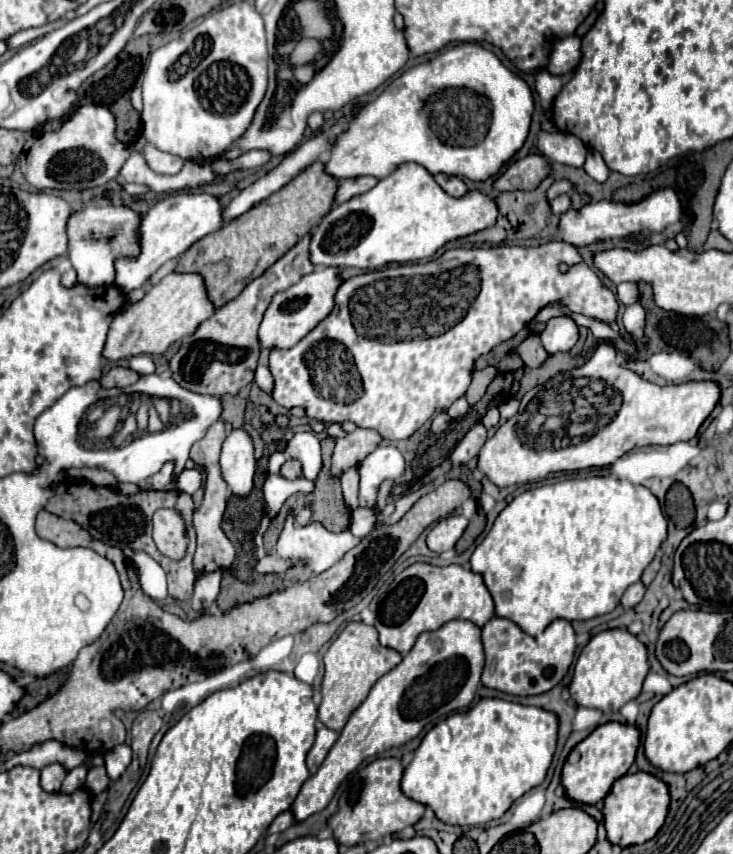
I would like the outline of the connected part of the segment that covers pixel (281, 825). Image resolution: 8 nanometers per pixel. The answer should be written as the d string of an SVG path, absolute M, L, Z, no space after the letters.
M284 811L284 813L280 813L274 821L272 821L272 825L268 827L268 831L266 831L266 835L274 835L274 833L282 833L284 829L288 829L290 825L292 825L292 821L294 821L294 817L292 817L292 813L290 811Z

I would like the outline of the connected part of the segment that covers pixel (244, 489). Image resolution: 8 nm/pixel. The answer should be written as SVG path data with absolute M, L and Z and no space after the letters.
M236 429L226 437L220 453L220 469L222 469L222 479L226 481L234 497L242 499L252 493L256 459L254 459L252 441L246 431Z

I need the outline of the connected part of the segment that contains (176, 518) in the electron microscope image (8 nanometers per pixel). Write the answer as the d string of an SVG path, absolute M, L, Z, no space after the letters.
M158 509L154 513L154 543L170 559L182 559L188 547L186 523L176 509Z

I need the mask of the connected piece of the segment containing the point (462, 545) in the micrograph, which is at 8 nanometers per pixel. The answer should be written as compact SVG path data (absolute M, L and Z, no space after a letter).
M478 509L478 511L472 515L472 519L470 519L466 531L464 531L464 535L462 535L460 541L456 543L456 551L458 551L458 553L466 551L466 549L476 541L476 537L484 531L484 527L486 527L486 515L484 515L482 509Z

